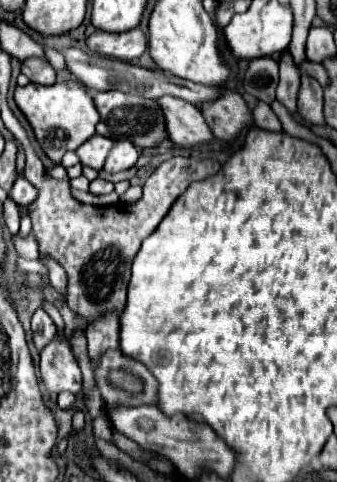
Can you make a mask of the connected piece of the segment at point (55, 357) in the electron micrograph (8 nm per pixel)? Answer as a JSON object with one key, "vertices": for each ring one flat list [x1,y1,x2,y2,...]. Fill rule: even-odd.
{"vertices":[[54,337,54,341,42,349,40,375,50,397,56,397,62,389,74,389,74,393,82,389,82,373,66,339]]}

